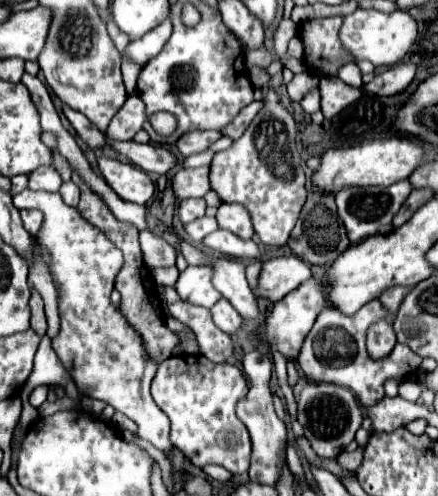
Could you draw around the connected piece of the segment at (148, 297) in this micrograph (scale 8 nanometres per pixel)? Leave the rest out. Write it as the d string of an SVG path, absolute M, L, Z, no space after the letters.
M73 175L73 181L81 187L81 201L79 201L79 213L91 221L93 225L97 225L105 237L117 247L123 251L123 267L115 279L115 289L121 293L121 305L119 305L119 311L123 311L123 315L127 317L127 321L141 333L143 337L143 345L147 349L147 353L157 359L159 363L165 361L167 357L171 357L171 349L179 343L175 337L175 333L171 333L171 329L167 329L165 325L165 313L161 309L161 301L159 301L159 293L157 293L157 287L155 287L155 281L149 273L149 269L145 267L143 263L143 255L141 255L141 247L139 247L139 231L133 227L133 225L127 225L123 221L117 221L115 215L107 209L107 205L95 195L91 193L91 189L87 185L81 183L79 177Z

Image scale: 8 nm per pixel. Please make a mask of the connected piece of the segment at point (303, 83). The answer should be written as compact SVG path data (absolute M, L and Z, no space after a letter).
M305 71L305 73L299 73L299 75L293 77L293 81L287 85L287 93L289 93L291 101L301 103L301 99L303 99L309 91L317 89L317 85L319 85L319 77L313 75L311 71Z

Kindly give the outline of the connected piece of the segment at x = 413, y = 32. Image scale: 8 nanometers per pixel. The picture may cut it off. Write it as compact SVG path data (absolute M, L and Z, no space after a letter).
M357 9L355 13L343 17L343 25L339 31L339 39L343 49L355 59L355 61L371 61L375 67L391 67L403 59L403 55L409 51L417 37L417 23L411 15L407 15L401 9L395 9L393 13L381 13L381 11L365 11Z

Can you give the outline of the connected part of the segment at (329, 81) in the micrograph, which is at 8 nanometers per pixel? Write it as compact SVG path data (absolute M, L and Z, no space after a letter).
M321 77L319 89L321 89L321 111L325 119L335 117L347 105L361 97L361 89L349 87L339 77Z

